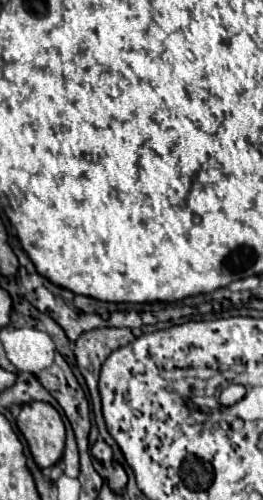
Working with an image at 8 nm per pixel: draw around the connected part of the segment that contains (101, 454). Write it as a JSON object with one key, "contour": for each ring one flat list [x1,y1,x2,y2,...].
{"contour":[[98,437,98,441,94,443,94,447,91,447,91,452,100,463,105,467,109,467,113,463,113,451,111,447,106,445,106,441,102,437]]}

